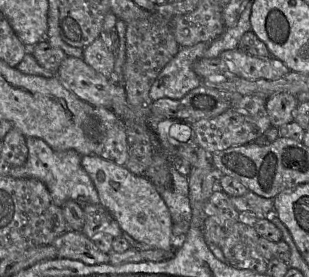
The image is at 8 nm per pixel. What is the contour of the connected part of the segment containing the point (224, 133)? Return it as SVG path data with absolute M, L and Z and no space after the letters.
M245 95L235 106L224 113L187 125L192 126L198 146L211 155L230 147L256 142L272 126L266 110L266 98L257 95Z

